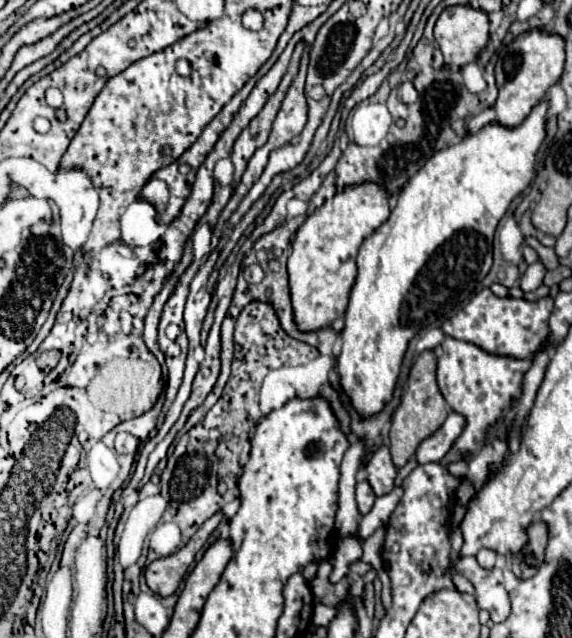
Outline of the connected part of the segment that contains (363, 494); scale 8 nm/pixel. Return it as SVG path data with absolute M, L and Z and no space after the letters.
M364 478L358 480L358 484L356 484L356 502L358 502L360 512L362 512L362 514L368 514L370 508L372 508L372 504L374 504L374 500L376 500L376 496L370 494L370 490L368 490L368 480L364 480Z

